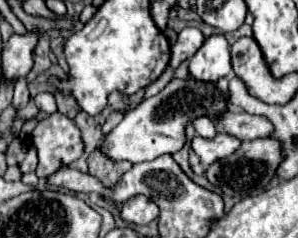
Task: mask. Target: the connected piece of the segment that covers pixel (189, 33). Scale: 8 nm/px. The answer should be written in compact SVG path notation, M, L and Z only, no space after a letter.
M185 27L179 33L175 45L171 47L171 67L177 69L185 59L191 59L195 55L195 51L203 45L203 41L205 41L205 37L197 27Z

